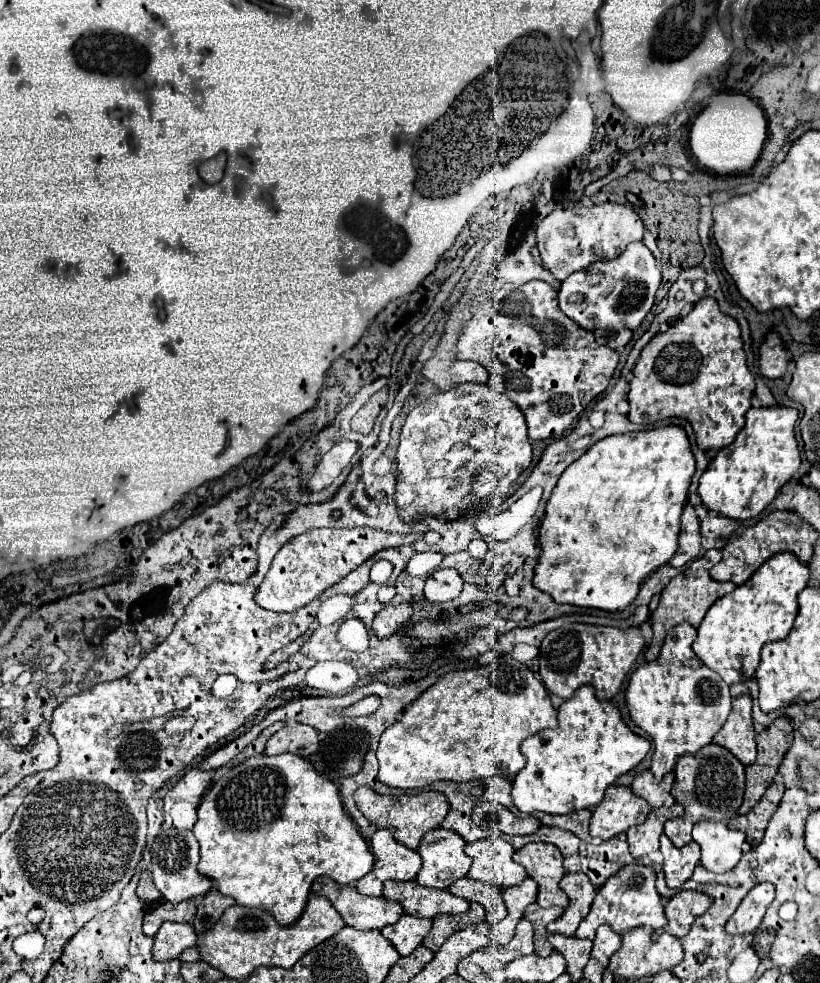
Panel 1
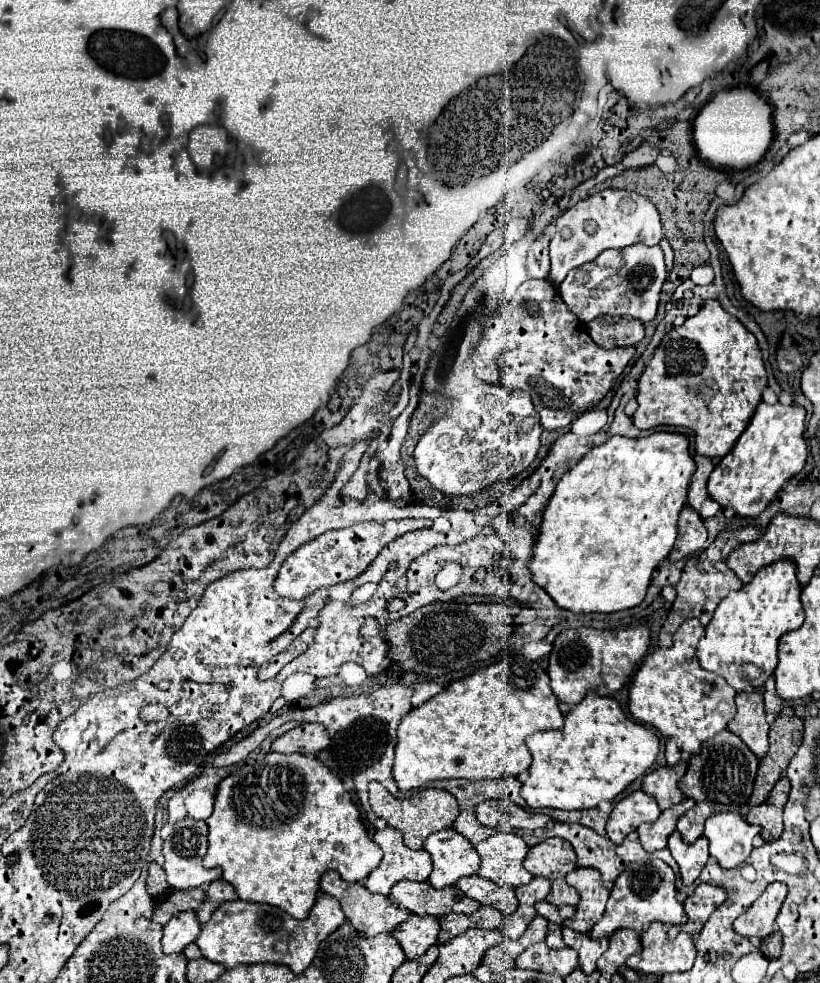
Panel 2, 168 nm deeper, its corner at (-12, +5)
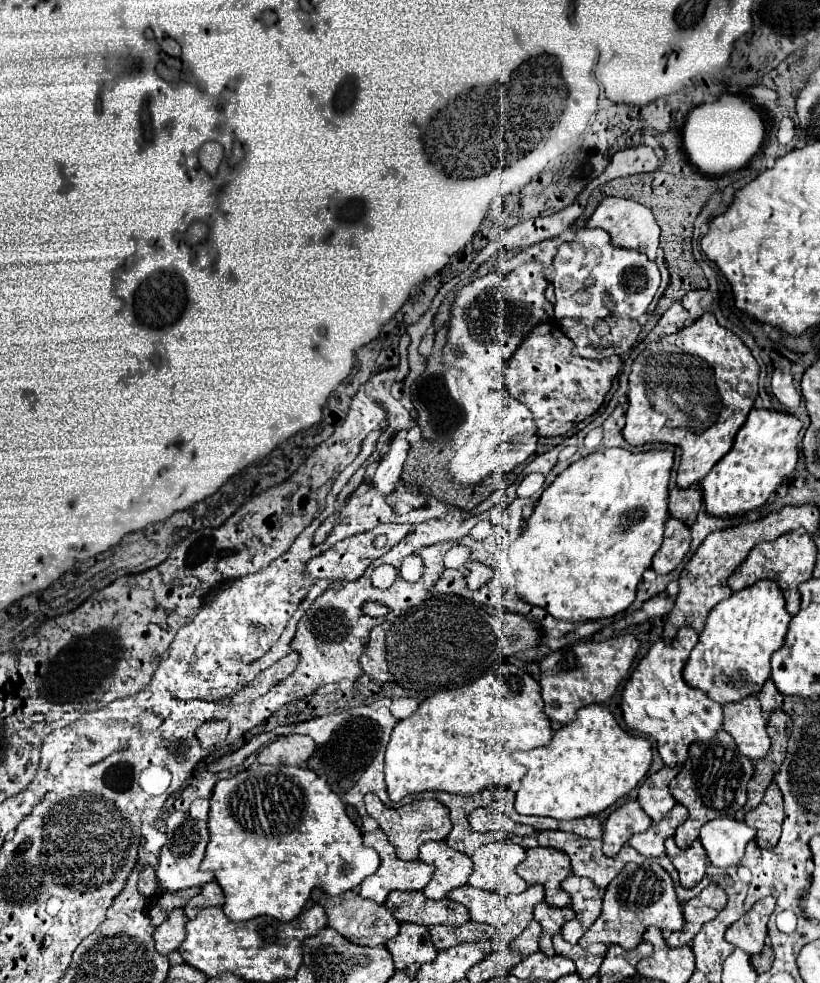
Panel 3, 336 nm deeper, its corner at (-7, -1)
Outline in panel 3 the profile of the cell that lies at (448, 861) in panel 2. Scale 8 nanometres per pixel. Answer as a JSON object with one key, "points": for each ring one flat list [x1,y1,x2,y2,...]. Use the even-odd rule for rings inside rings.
{"points":[[426,841,420,847,420,859,436,867,430,883,424,887,428,899,444,899,454,887,464,885,472,873,472,859,444,841]]}

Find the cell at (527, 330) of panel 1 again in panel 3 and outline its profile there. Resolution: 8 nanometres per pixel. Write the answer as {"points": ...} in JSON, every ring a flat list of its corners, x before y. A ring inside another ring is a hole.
{"points":[[548,319,548,321,534,325,530,329,530,333,522,339,520,347,512,353,512,357,508,361,508,371,504,373,504,379,506,379,508,393,514,399,522,401,532,411,536,427,538,427,538,435,554,437,554,435,566,435,576,423,590,417,604,403,604,397,610,391,612,379,618,375,620,365,622,365,622,359,618,355,612,355,612,357,606,357,606,359,584,359,584,357,580,357,578,351,574,349,572,339,566,337,566,333,560,331,558,321]]}

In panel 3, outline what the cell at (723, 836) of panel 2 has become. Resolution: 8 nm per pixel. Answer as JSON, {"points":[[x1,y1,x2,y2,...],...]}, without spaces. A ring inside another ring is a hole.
{"points":[[718,817,702,825,700,843,714,867,736,867,746,851,748,841,756,837,756,831,742,821,730,817]]}

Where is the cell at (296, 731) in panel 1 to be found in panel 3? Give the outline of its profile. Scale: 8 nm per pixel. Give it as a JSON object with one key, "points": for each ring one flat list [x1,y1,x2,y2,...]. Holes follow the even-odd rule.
{"points":[[308,735,278,737,270,745,262,747,258,763,266,765,300,765,306,763,316,751,316,743]]}

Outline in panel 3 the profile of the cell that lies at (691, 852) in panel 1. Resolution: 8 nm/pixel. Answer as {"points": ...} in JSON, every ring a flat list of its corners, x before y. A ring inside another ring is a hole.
{"points":[[674,837,666,839,666,855,680,873,680,885,690,889,704,877,706,853,700,841,694,841,688,849,678,849]]}

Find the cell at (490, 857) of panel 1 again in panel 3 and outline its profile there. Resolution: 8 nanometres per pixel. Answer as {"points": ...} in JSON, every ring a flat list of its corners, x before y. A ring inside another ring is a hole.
{"points":[[510,839,488,843,474,851,474,871,468,885,500,895,522,893,528,883,516,875,516,865,524,859,524,849]]}

